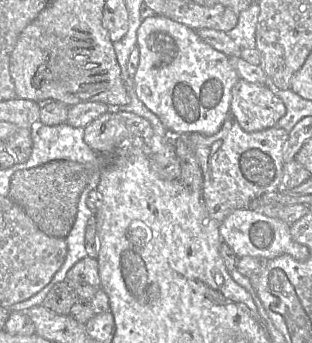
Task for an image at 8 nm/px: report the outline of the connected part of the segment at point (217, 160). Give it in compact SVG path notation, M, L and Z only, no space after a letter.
M228 114L217 133L210 136L197 132L188 134L202 172L202 198L212 218L221 223L231 212L249 208L260 196L282 188L283 153L288 133L277 126L245 132L236 118Z

